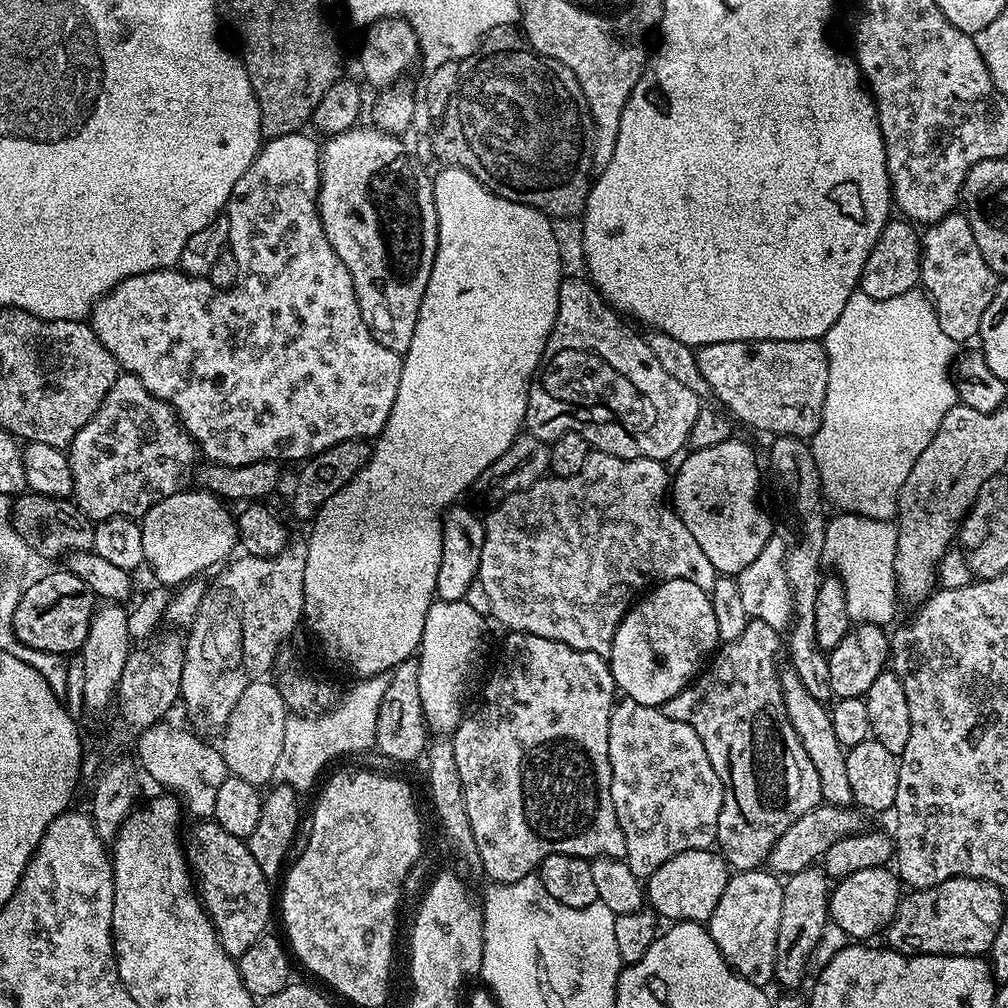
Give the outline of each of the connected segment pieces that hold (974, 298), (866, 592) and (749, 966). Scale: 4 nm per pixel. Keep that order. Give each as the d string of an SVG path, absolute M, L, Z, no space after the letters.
M963 211L951 212L946 218L927 225L922 232L922 247L920 250L920 284L936 312L938 326L950 334L950 338L963 342L977 335L980 331L982 314L986 314L986 306L994 298L998 287L998 278L986 266L986 258L982 258L982 250L978 250L978 242L974 242L974 230L970 230L970 222Z
M837 513L825 523L823 552L824 560L831 563L835 575L843 582L849 619L853 623L888 626L896 612L898 593L896 591L896 554L899 529L893 521L866 518L856 513Z
M768 870L736 872L729 875L726 890L714 906L714 914L706 921L706 927L722 958L732 970L746 982L762 989L774 980L774 950L778 946L778 922L782 918L782 894L784 885L779 875Z

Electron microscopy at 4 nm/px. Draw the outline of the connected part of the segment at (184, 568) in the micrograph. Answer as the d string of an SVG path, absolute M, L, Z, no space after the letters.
M202 488L195 489L188 492L181 490L173 495L161 497L139 521L144 564L152 567L152 572L161 585L184 585L189 580L204 574L207 568L215 569L221 562L227 561L233 555L232 547L234 549L237 547L236 516L228 513L226 508L228 506L218 496Z

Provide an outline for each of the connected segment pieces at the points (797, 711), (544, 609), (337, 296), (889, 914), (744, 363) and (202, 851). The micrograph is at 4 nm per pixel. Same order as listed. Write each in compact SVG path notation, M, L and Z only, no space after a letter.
M791 670L780 672L780 685L782 686L782 702L786 706L786 714L806 750L810 754L810 762L814 762L814 770L818 770L820 783L820 798L823 803L836 804L839 808L849 807L853 803L850 781L846 775L846 749L834 738L834 726L829 709L821 701L816 700L802 686L802 678Z
M592 450L586 458L586 466L582 466L578 474L573 476L549 475L547 478L536 480L526 490L511 492L499 501L500 505L484 520L484 541L482 542L478 588L484 591L493 618L504 627L504 630L550 638L574 650L586 650L608 658L612 655L612 643L618 626L624 621L625 614L630 611L637 597L649 586L662 580L685 580L694 582L694 586L702 586L704 592L711 593L718 575L716 567L714 562L710 562L710 558L706 558L706 554L694 539L694 534L686 530L680 513L670 503L670 472L664 468L667 467L661 461L648 460L645 456L627 460L618 458L614 454Z
M303 131L291 132L282 136L271 137L261 147L251 166L234 182L234 190L228 199L226 215L228 218L228 243L234 258L238 258L240 277L230 289L215 288L206 278L187 276L175 267L159 268L153 272L143 272L137 276L126 278L117 288L111 288L105 296L100 297L92 305L90 323L94 334L110 350L110 354L121 369L134 374L160 400L165 400L180 417L180 423L192 439L196 441L199 451L204 452L213 464L226 467L246 466L248 463L273 460L297 460L303 462L309 456L316 456L322 450L334 446L338 442L354 440L371 441L379 436L390 418L390 410L394 406L394 398L398 398L398 382L402 382L404 362L401 353L386 350L382 342L374 338L374 334L366 326L362 318L362 310L358 306L358 298L354 290L354 282L350 278L350 270L338 258L338 254L330 246L320 221L320 149Z
M887 867L858 870L858 874L850 874L839 881L840 884L831 889L828 897L828 915L831 923L842 926L853 941L864 942L875 932L883 933L894 918L896 908L902 899L901 881L895 871Z
M821 341L714 342L699 349L695 355L702 376L710 384L711 395L720 399L737 421L740 419L752 428L761 428L776 436L799 438L810 438L824 421L828 355Z
M205 819L197 824L197 828L186 836L186 855L196 891L216 928L220 944L232 957L239 958L246 954L246 950L250 950L250 946L254 946L254 942L258 942L260 936L269 931L268 919L272 916L272 908L274 912L274 892L272 896L268 889L269 877L262 874L258 862L254 862L254 854L250 854L247 843L241 837L226 834L226 830L222 830L222 826L218 826L213 819Z

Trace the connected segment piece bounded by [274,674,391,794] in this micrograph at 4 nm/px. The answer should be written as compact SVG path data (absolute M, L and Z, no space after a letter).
M390 675L369 676L355 681L357 684L332 707L319 714L290 714L286 718L286 735L282 738L282 755L274 766L276 784L284 784L297 794L304 791L320 776L320 771L331 760L348 756L351 752L364 752L376 743L379 706L391 682Z

